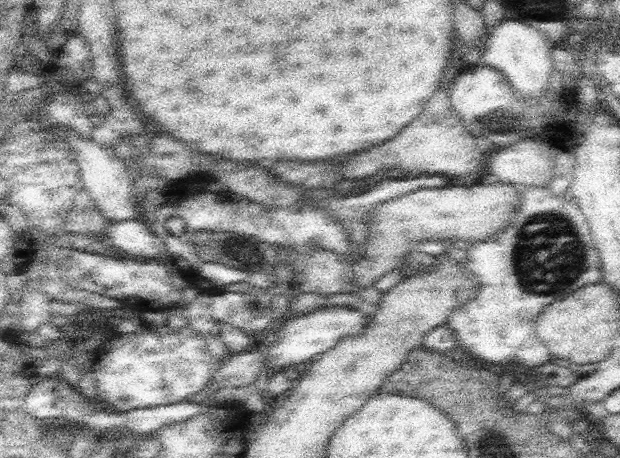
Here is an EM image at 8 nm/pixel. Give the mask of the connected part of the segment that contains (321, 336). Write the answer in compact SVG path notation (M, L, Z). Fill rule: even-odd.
M327 307L321 308L311 314L303 314L290 319L283 323L277 339L273 344L267 343L263 338L258 340L258 346L264 346L265 352L268 353L267 363L276 370L280 367L289 367L296 365L300 369L308 363L311 357L320 356L327 350L333 349L344 338L353 338L363 332L363 328L370 322L372 315L363 313L357 309L348 307Z

